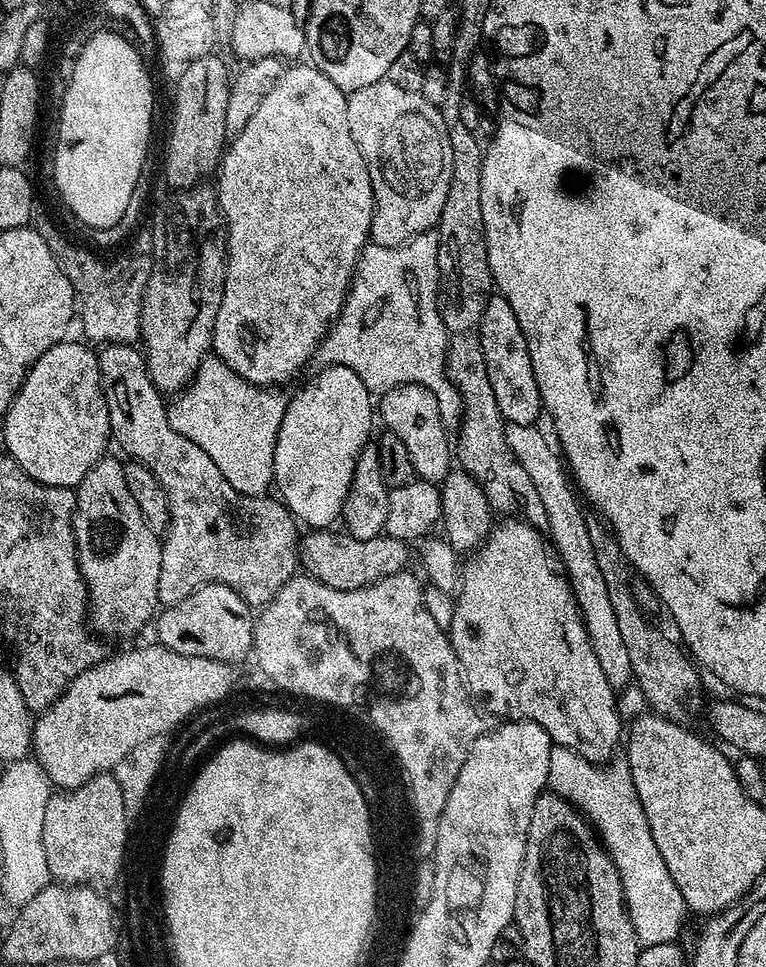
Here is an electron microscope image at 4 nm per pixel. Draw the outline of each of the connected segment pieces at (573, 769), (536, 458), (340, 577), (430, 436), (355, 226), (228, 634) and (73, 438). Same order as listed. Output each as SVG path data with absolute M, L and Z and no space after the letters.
M554 750L550 754L547 787L586 817L587 823L594 829L604 851L614 862L624 887L624 905L628 907L628 917L636 931L637 941L644 946L671 944L679 941L681 939L680 931L684 928L686 905L678 886L674 886L674 878L670 878L670 870L666 870L666 862L662 862L662 854L658 850L658 846L654 846L650 824L644 813L644 808L640 805L638 794L634 790L628 761L624 758L620 758L620 760L616 758L607 765L607 768L608 772L600 772L604 770L591 764L589 760L582 758L576 752Z
M536 426L505 427L504 437L510 450L518 462L530 476L530 482L538 494L540 504L546 517L546 532L551 543L556 543L559 563L570 581L572 594L576 598L576 607L580 611L580 619L588 632L588 640L592 643L594 654L598 658L598 666L604 668L606 678L614 690L620 690L624 683L629 683L628 651L622 642L622 634L618 630L618 622L614 618L614 606L610 606L610 594L606 594L606 582L602 578L602 570L598 570L598 562L594 558L594 546L590 542L590 534L586 534L586 516L580 513L580 504L572 497L573 487L564 478L565 469L561 459L548 449L544 436Z
M313 529L306 532L299 539L297 545L297 557L301 569L305 575L311 576L313 580L318 580L332 589L356 589L380 580L384 576L392 576L401 571L407 564L409 545L400 539L393 538L390 534L381 534L370 539L356 539L347 532L338 534L332 532L333 529Z
M421 384L394 386L378 400L378 416L384 419L384 428L398 434L410 454L412 471L421 481L440 482L448 475L448 436L444 433L445 413L440 411L440 398Z
M303 63L289 72L288 69L281 71L272 89L258 102L243 128L231 137L218 161L218 171L215 173L217 176L214 199L219 215L224 215L224 220L228 223L228 265L224 268L224 297L216 308L216 321L213 319L210 324L210 348L223 364L230 366L230 370L238 373L243 380L261 386L280 386L276 384L290 379L311 358L312 351L317 351L332 321L340 315L340 307L343 306L344 297L350 287L360 249L365 247L372 226L372 183L368 166L348 129L346 93L334 86L334 82L330 82L330 78L312 67L311 63Z
M201 584L178 603L167 605L163 611L155 617L156 636L161 648L221 662L240 660L252 652L254 620L251 615L248 617L249 605L224 584Z
M61 339L32 361L7 405L7 455L38 482L71 489L101 459L104 436L106 440L106 428L98 411L101 404L100 365L94 352Z

